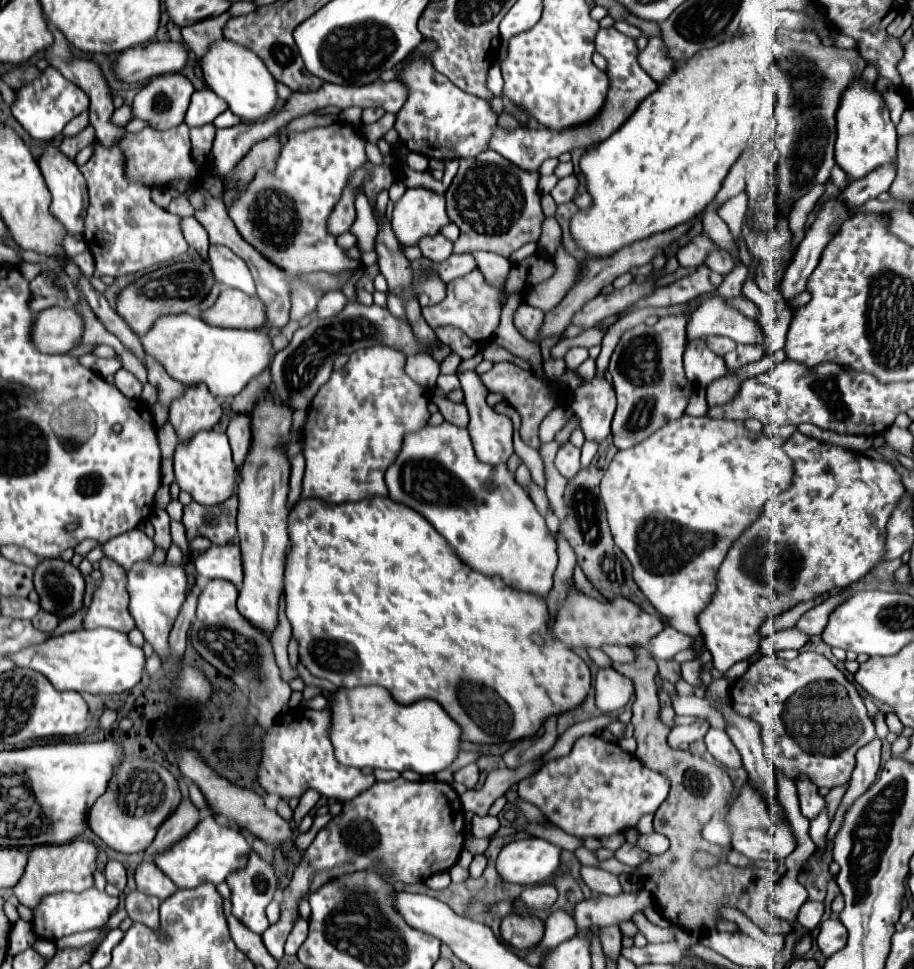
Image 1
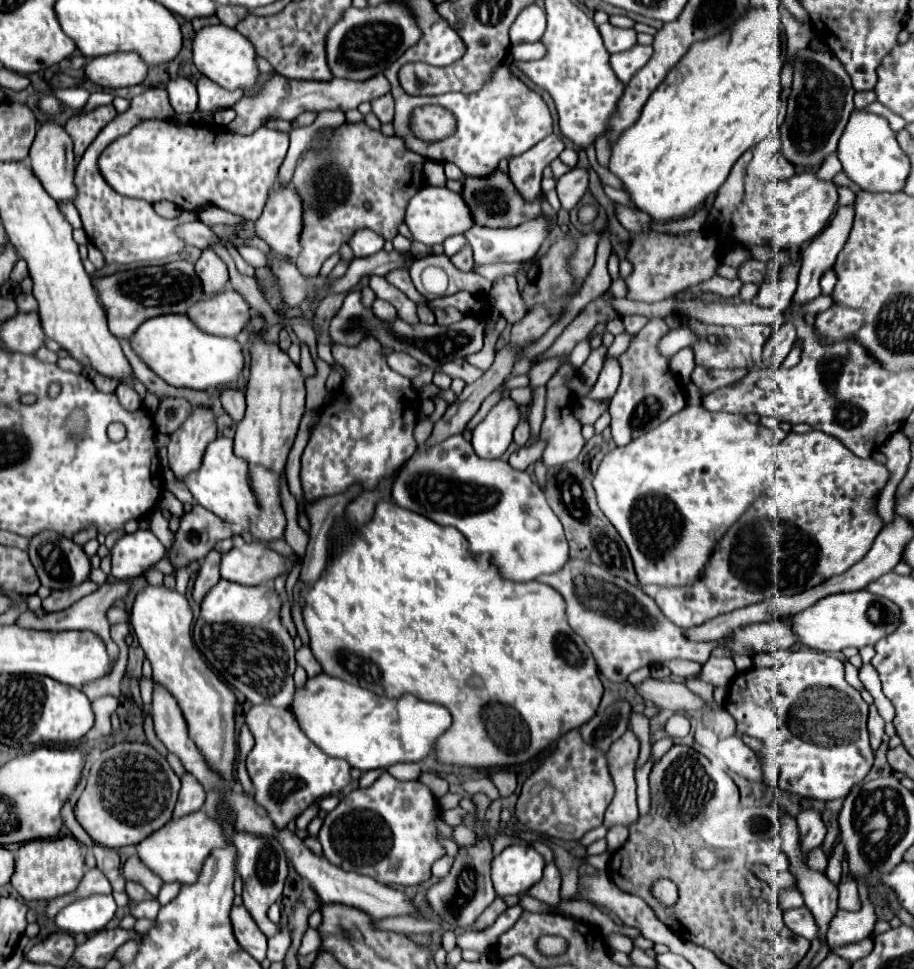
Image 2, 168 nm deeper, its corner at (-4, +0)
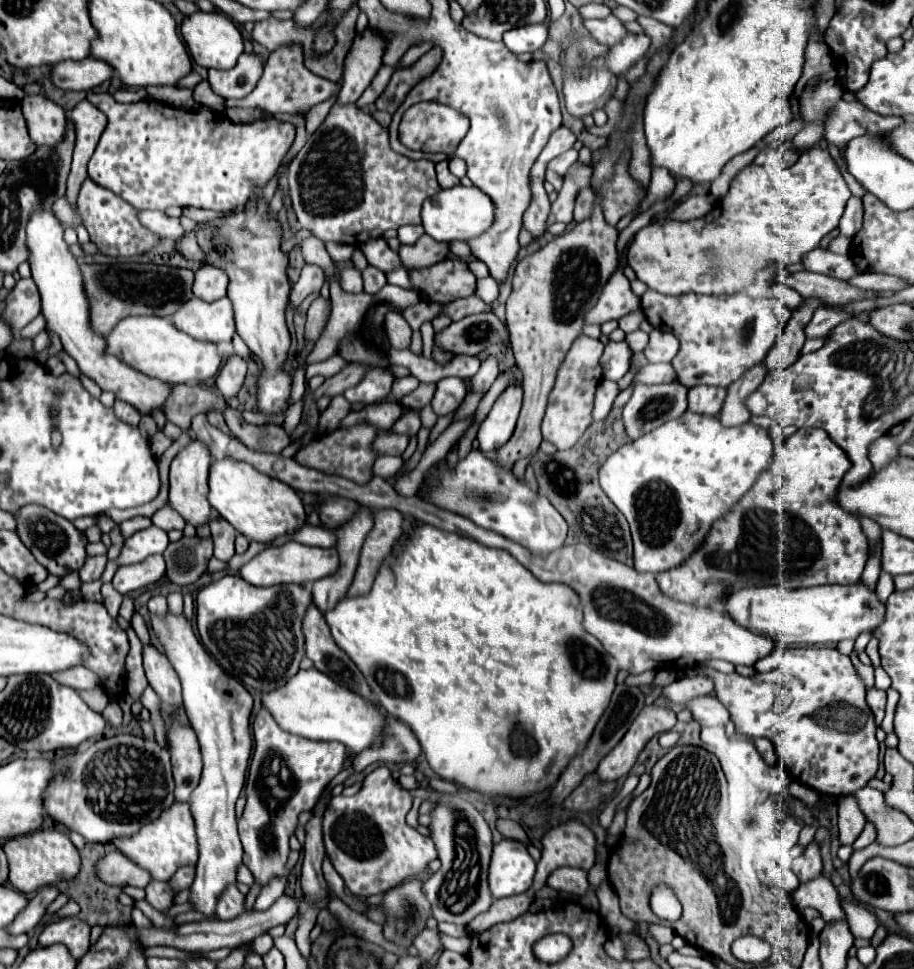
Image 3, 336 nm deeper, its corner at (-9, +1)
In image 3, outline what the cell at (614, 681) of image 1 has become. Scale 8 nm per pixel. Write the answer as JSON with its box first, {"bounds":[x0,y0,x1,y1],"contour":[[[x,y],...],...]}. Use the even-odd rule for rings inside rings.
{"bounds":[687,696,729,726],"contour":[[[715,696],[695,698],[687,708],[693,712],[693,720],[701,726],[725,726],[729,722],[727,708],[723,708]]]}

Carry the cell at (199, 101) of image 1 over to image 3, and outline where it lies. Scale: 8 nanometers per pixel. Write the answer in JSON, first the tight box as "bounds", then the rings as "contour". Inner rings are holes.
{"bounds":[209,52,263,98],"contour":[[[243,52],[237,64],[225,72],[211,68],[209,82],[211,88],[223,98],[245,98],[263,74],[263,60],[259,54]]]}

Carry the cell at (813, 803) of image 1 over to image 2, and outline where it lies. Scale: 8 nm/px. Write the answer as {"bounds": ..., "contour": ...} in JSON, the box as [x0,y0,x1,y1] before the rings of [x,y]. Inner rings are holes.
{"bounds":[796,809,826,853],"contour":[[[804,809],[800,811],[800,815],[796,817],[798,821],[798,829],[800,829],[800,843],[804,845],[804,851],[808,853],[810,849],[818,847],[824,837],[826,837],[826,825],[820,817],[820,813],[816,809]]]}

